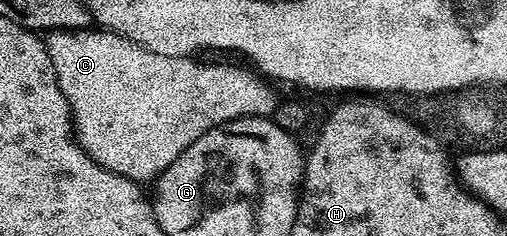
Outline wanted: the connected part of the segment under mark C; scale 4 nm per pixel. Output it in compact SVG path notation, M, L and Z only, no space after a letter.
M89 27L87 29L53 29L51 32L47 34L46 44L48 47L48 54L50 55L50 63L54 67L54 75L58 79L58 83L62 87L62 95L66 95L66 99L68 100L68 105L72 109L72 124L74 126L74 136L77 141L79 141L80 146L84 150L88 152L88 154L94 158L102 167L106 167L110 171L114 171L118 175L122 175L123 177L128 177L131 181L137 183L145 183L144 181L151 182L153 179L160 176L163 173L166 167L170 167L170 163L174 163L174 159L178 159L178 155L182 155L182 151L186 151L186 147L190 147L190 143L194 143L199 137L202 135L206 135L206 131L210 131L214 127L218 127L219 125L224 125L228 121L237 121L240 117L266 117L271 118L276 111L276 107L278 104L278 97L276 97L276 93L271 89L269 82L265 80L263 76L257 75L251 68L248 69L239 69L236 65L207 65L204 61L196 61L200 59L193 59L192 57L171 57L170 55L158 55L154 51L150 51L149 49L143 49L141 45L138 43L134 43L130 39L126 39L123 37L121 33L114 33L110 29L106 29L103 27Z

